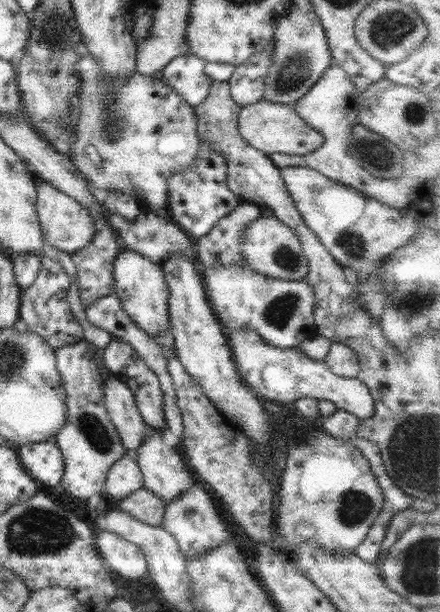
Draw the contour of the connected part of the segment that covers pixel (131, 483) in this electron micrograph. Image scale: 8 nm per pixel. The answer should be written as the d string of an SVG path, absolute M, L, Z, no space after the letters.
M122 456L110 467L105 480L105 494L110 500L120 500L143 487L143 476L132 456Z

